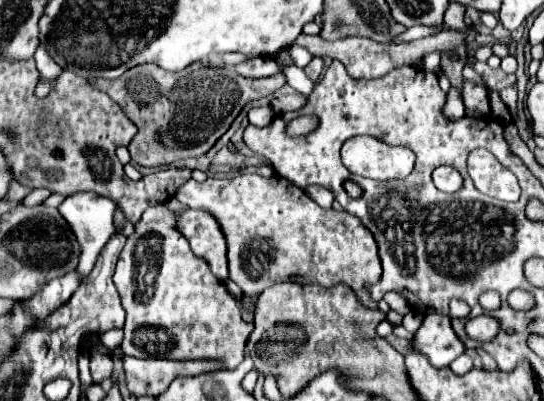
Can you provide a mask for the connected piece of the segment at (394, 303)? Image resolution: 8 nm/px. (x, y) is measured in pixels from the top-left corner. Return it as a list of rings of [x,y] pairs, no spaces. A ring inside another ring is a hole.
[[[387,292],[383,299],[387,302],[390,308],[401,315],[405,315],[411,310],[406,298],[399,292]]]

